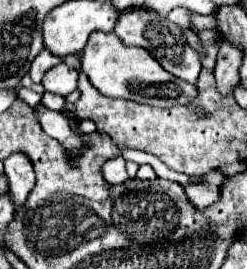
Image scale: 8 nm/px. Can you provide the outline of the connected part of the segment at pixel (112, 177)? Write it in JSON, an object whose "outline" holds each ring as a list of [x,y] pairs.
{"outline":[[[116,156],[116,158],[106,160],[104,166],[102,166],[102,174],[104,174],[104,180],[108,184],[122,184],[128,178],[124,156]]]}

